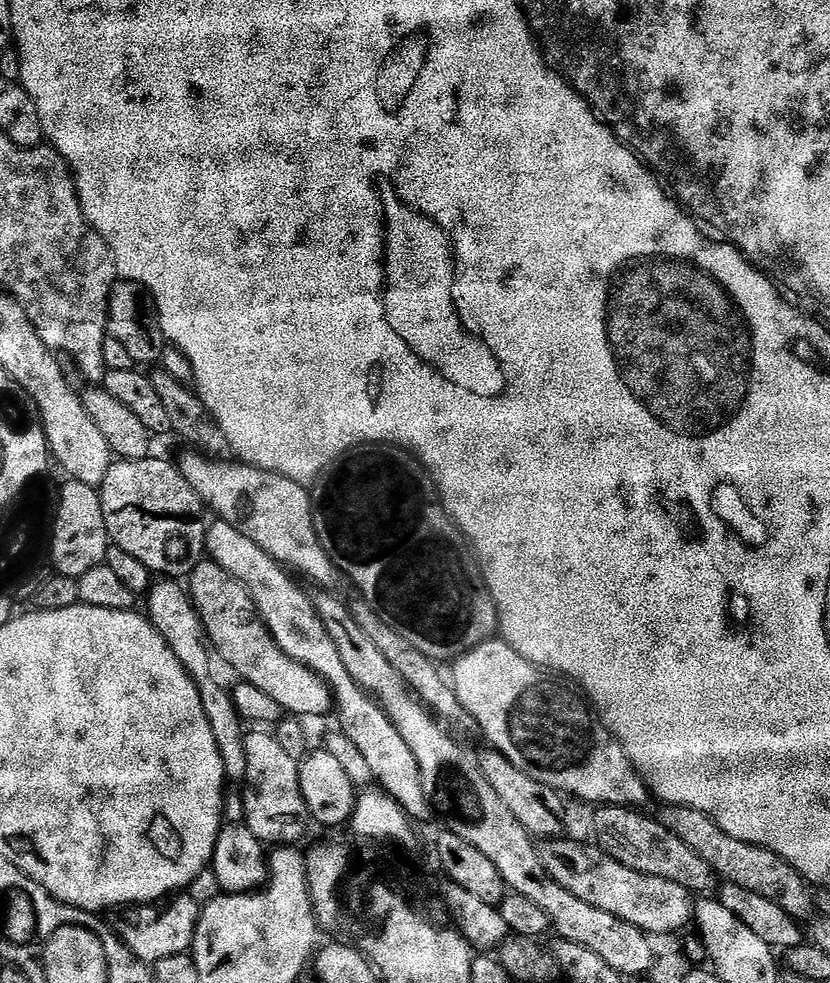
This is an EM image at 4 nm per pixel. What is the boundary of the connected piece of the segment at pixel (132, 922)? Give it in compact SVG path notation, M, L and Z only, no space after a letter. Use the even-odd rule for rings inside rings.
M180 894L163 906L132 906L123 913L118 935L139 960L155 966L160 960L183 956L196 941L196 927L200 922L201 905L191 895ZM172 903L173 904L168 904ZM168 904L168 905L167 905ZM164 907L165 908L160 908Z

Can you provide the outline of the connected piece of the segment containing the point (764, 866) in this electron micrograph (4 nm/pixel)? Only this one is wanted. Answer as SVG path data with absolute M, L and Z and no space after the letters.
M668 806L663 810L665 812L664 816L662 815L662 823L674 834L678 834L678 838L682 838L682 842L686 842L686 846L690 846L694 854L706 858L713 873L721 875L723 881L745 887L762 898L776 901L778 906L797 922L805 922L804 920L814 916L813 889L800 872L794 870L794 866L787 864L778 854L768 848L730 838L730 834L726 834L726 830L717 826L709 816L693 808Z

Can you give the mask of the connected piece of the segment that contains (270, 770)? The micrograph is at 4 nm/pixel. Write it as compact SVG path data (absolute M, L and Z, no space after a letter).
M249 731L244 737L245 740L245 756L246 784L252 787L252 797L247 797L247 821L246 827L248 831L253 832L260 841L268 846L292 846L300 840L308 832L308 824L310 825L309 806L307 798L303 792L303 786L300 784L300 766L297 760L290 758L290 754L286 754L286 750L282 750L282 746L278 746L275 735L271 731L268 732L252 732Z

